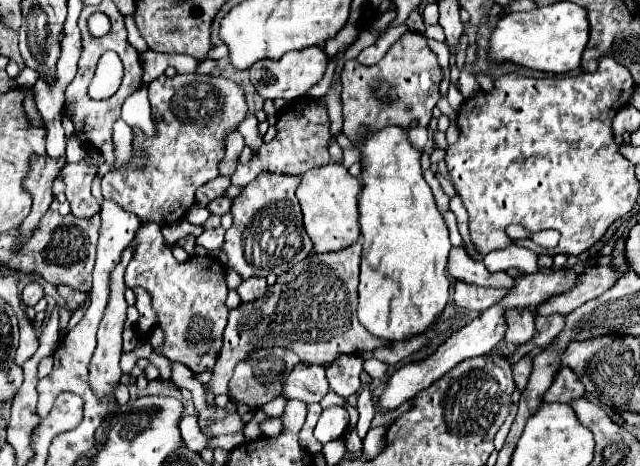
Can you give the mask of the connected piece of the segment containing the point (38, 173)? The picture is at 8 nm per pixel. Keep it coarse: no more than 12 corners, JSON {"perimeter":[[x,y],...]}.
{"perimeter":[[31,157],[25,179],[33,197],[29,217],[19,225],[19,241],[27,241],[47,213],[51,185],[65,161]]}

